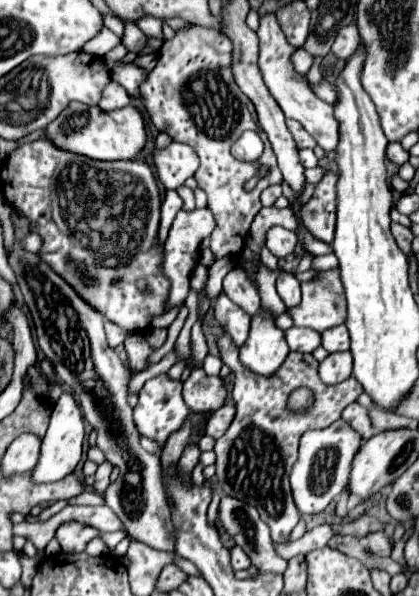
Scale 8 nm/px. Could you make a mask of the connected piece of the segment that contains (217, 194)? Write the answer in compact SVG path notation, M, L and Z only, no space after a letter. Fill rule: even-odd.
M190 26L188 30L180 30L176 32L176 36L172 40L164 40L160 52L158 52L158 64L156 68L148 74L146 82L140 86L140 100L144 104L144 108L148 110L154 126L160 132L168 132L176 142L184 142L188 146L192 146L200 158L200 168L194 174L194 180L198 182L198 188L206 192L208 196L208 208L212 210L214 218L216 218L216 230L212 232L212 242L210 242L210 250L214 254L214 260L226 258L226 256L238 256L244 248L246 242L246 234L250 228L250 222L254 220L254 216L258 214L258 210L262 208L260 204L260 192L272 184L280 184L282 182L282 174L274 162L274 152L270 146L270 140L264 136L264 154L258 162L240 162L230 154L232 144L236 142L240 132L246 130L256 130L260 132L258 126L258 116L256 116L256 108L250 102L250 98L246 98L246 94L242 94L242 90L238 88L234 76L232 76L232 42L224 32L218 30L210 30L210 28L202 28L202 26ZM260 168L266 168L266 176L262 176L256 184L256 188L252 192L244 192L244 182L248 178L258 176Z

